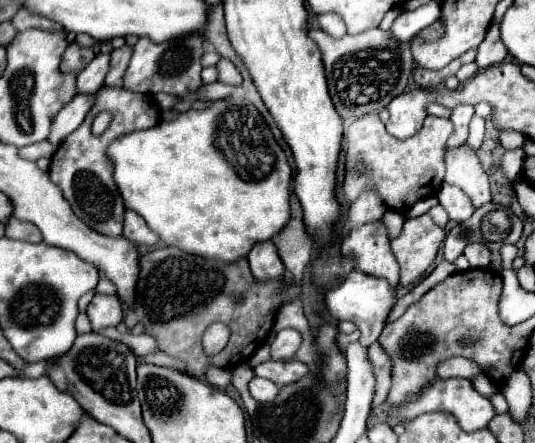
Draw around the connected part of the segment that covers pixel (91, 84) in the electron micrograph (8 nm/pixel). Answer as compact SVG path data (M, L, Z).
M99 53L77 77L77 91L79 93L97 93L103 87L105 75L109 71L111 57L107 53Z

